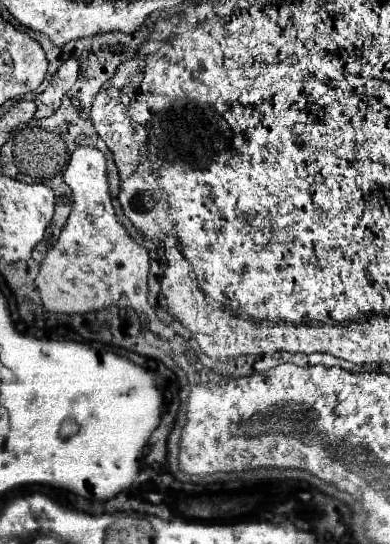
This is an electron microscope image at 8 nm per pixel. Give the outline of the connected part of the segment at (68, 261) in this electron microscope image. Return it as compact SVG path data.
M79 147L73 151L67 169L63 171L63 181L69 185L73 193L73 211L69 215L69 221L65 229L61 231L61 237L55 247L49 249L47 257L41 263L41 269L37 267L38 295L35 295L35 303L41 303L51 313L89 313L89 311L101 311L111 305L117 307L131 307L135 309L141 319L153 319L153 307L147 301L147 275L149 275L149 255L143 245L133 241L125 227L117 221L115 209L109 195L109 183L105 173L105 157L101 151L93 147Z

